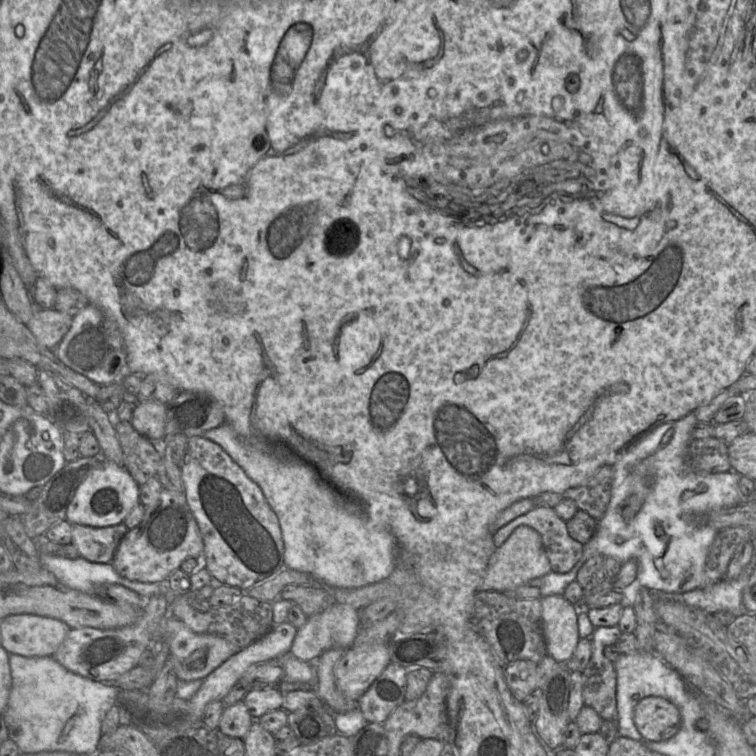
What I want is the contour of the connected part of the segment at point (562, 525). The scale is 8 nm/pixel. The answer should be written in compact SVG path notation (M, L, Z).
M535 506L498 529L493 534L495 547L501 546L521 525L531 527L540 535L551 571L567 573L581 558L583 545L570 537L566 522L547 506Z

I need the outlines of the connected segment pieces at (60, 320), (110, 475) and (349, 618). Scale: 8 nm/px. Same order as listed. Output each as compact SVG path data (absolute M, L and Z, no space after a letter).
M34 307L27 328L42 346L55 349L71 328L73 317L56 309Z
M110 460L94 469L78 486L70 502L66 520L94 528L110 527L121 524L132 509L140 503L140 486L130 473L122 466Z
M334 603L322 612L308 617L307 622L297 629L291 652L303 661L316 661L329 649L349 649L353 645L359 629L359 611L348 604Z

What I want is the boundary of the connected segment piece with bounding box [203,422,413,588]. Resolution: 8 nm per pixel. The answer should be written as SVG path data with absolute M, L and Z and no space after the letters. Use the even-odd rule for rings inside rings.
M227 422L206 431L203 437L220 445L246 475L261 488L279 520L284 542L284 568L310 574L317 581L335 588L360 588L386 579L395 568L397 553L399 563L413 568L412 556L402 547L399 548L391 532L373 524L355 502L349 502L305 461L277 460L264 455L259 449L260 441L243 439Z

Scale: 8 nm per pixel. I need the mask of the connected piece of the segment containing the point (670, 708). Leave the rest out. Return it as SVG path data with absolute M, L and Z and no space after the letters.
M648 696L636 705L634 723L644 741L660 742L677 734L681 728L681 715L670 701Z

